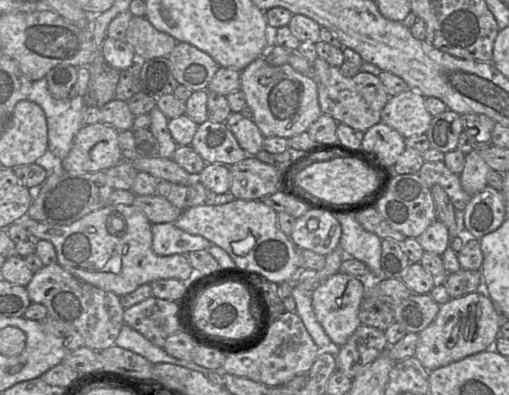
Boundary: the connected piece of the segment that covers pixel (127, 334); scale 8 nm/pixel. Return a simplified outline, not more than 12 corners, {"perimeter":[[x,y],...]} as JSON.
{"perimeter":[[123,324],[115,345],[148,359],[172,363],[207,376],[209,369],[177,359]]}

